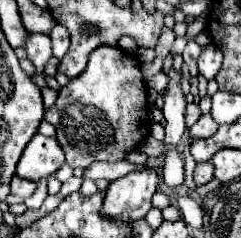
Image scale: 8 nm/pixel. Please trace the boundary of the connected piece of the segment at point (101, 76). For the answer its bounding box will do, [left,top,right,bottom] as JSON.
[45,46,151,170]

